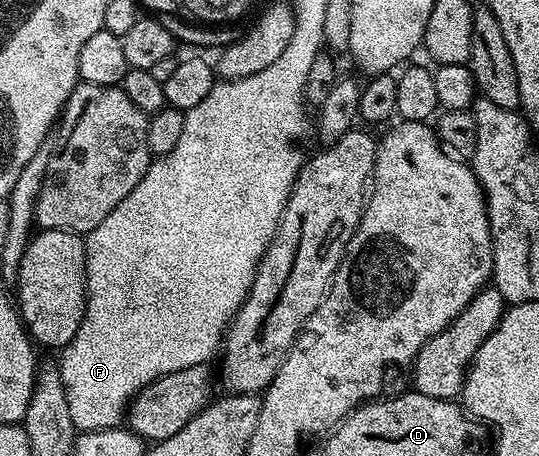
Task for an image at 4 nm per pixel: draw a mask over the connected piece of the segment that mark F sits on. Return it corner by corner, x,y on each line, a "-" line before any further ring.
299,35
297,39
288,42
284,54
280,54
280,58
272,62
272,66
264,66
264,70
248,78
215,83
208,98
204,98
204,102
200,102
194,108
185,109
184,131
180,133
176,146
168,155
157,157
148,166
144,178
136,182
132,194
128,194
128,198
124,198
124,202
120,202
120,206
116,206
116,210
112,210
112,214
108,214
108,218
104,218
104,222
100,222
100,226
93,228
85,237
86,309
80,322
80,330
76,330
76,338
72,338
72,342
68,342
60,352
62,381
68,394
68,410
72,410
72,422
79,433
119,427
127,415
130,401
138,395
140,389
155,384
161,376
167,376
176,370
184,370
188,366
213,361
213,356
215,359
219,355
226,329
234,321
234,315
238,313
242,303
248,298
258,264
280,226
284,206
288,206
292,186
304,163
304,155
302,156
301,150
298,149
298,143
306,132
307,105
304,103
304,97
308,70
312,67
314,57
320,52
319,37
314,36

